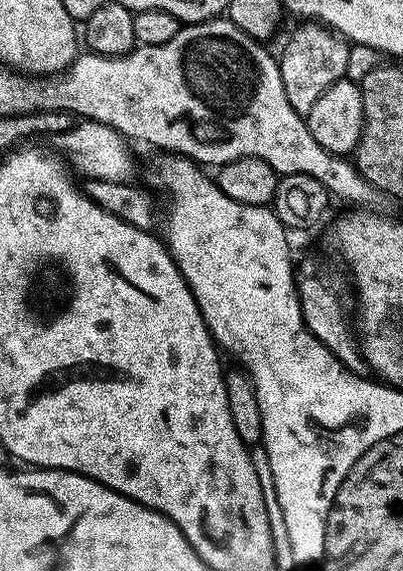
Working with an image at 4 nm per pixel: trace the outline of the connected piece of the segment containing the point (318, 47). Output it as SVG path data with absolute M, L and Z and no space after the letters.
M303 22L287 41L280 54L280 74L290 105L306 117L314 109L314 103L334 82L346 77L351 46L335 30L319 22Z

